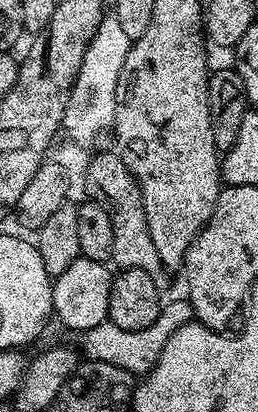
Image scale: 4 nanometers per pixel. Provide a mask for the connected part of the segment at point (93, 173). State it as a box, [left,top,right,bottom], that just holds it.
[85,153,158,271]

